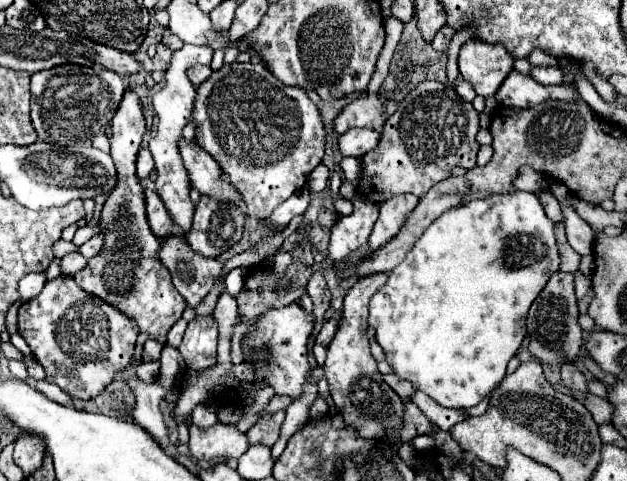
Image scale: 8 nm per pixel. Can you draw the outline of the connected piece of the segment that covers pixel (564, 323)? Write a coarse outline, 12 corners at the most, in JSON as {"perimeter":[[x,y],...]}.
{"perimeter":[[556,272],[526,318],[528,350],[550,368],[584,344],[574,274]]}

